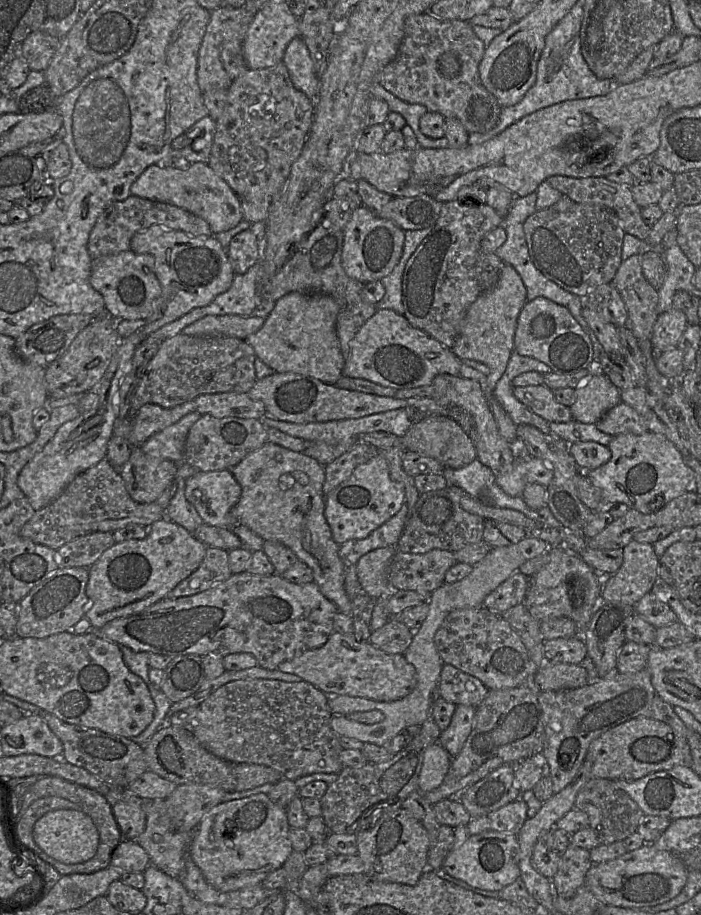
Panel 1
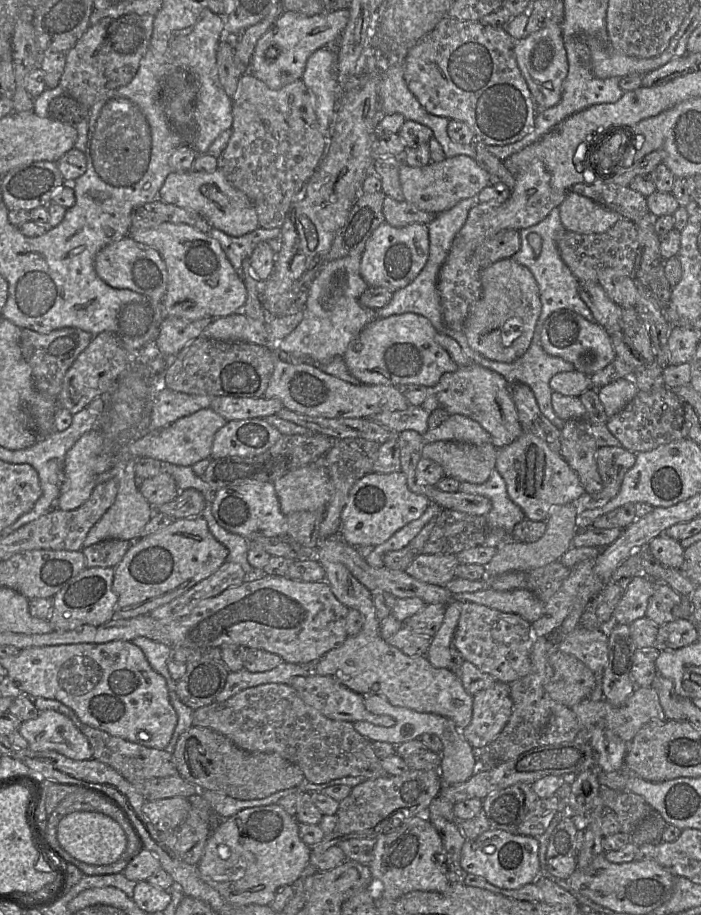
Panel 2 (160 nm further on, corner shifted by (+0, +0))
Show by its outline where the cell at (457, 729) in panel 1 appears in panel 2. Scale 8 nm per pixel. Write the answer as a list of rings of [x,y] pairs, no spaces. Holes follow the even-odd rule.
[[[497,682],[473,695],[470,724],[462,729],[464,738],[475,750],[494,741],[507,724],[512,709],[510,684]]]

